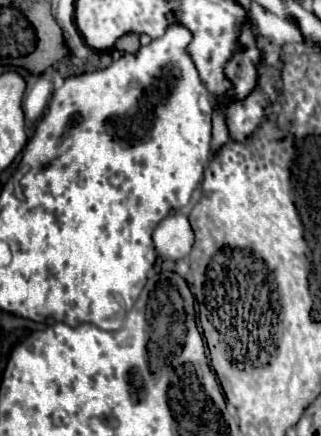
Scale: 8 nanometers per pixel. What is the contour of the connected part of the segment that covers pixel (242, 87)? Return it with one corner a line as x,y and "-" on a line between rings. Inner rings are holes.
251,23
243,25
241,43
245,45
243,53
237,53
225,67
227,77
233,83
233,93
239,97
245,97
257,81
257,69
255,63
259,61
259,49
255,45
255,37
251,33

